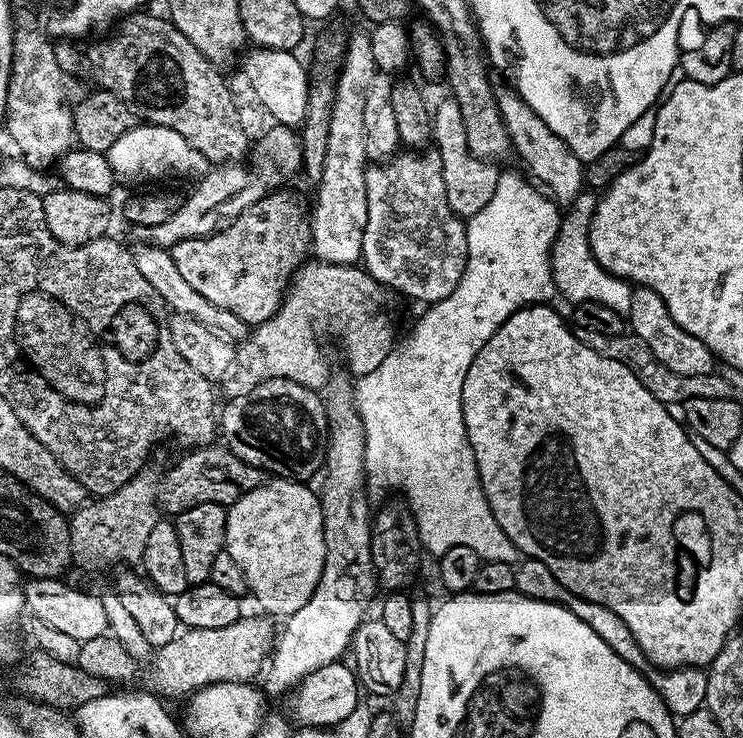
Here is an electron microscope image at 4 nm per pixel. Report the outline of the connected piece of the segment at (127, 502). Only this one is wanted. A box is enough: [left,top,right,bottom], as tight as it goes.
[70,474,158,566]

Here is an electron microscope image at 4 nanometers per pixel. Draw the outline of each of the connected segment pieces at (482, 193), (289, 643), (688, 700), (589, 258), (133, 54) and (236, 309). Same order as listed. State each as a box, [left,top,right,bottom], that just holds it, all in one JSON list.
[[432,98,501,218],[262,380,378,694],[515,558,708,717],[552,190,633,318],[84,10,250,166],[170,192,310,326]]

